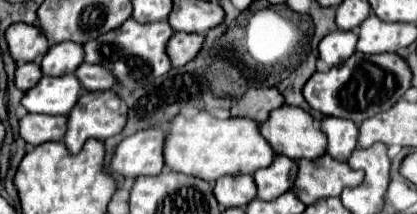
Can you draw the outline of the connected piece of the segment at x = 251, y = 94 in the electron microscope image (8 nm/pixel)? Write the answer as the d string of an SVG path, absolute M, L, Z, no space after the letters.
M247 89L243 95L243 105L233 105L231 115L233 117L249 117L259 123L269 119L269 113L277 107L283 107L285 99L283 95L275 89Z

